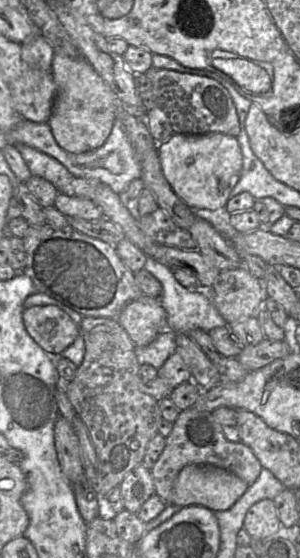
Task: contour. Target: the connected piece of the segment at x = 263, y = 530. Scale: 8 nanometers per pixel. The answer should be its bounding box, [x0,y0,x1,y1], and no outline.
[243,499,283,540]

